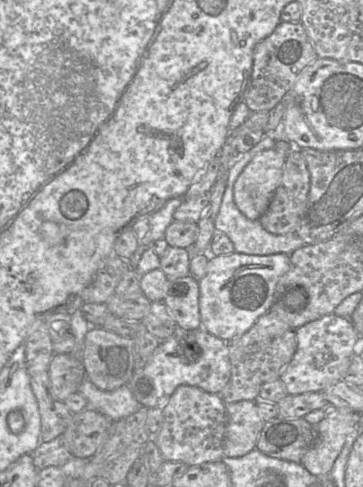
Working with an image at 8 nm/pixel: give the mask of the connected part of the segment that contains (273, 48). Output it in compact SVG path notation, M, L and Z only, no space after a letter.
M281 21L274 31L260 41L254 48L252 73L250 82L244 92L244 102L251 112L269 112L292 89L297 76L311 62L318 58L302 23Z

